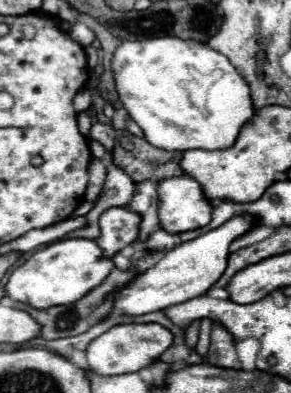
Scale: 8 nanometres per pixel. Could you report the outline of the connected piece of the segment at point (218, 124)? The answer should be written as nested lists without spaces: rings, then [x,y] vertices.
[[[171,35],[122,41],[114,51],[111,68],[124,109],[144,131],[144,139],[166,151],[232,147],[236,141],[236,131],[240,131],[240,127],[254,115],[248,85],[232,67],[232,63],[218,51],[212,51],[208,45],[198,41],[184,41]]]

